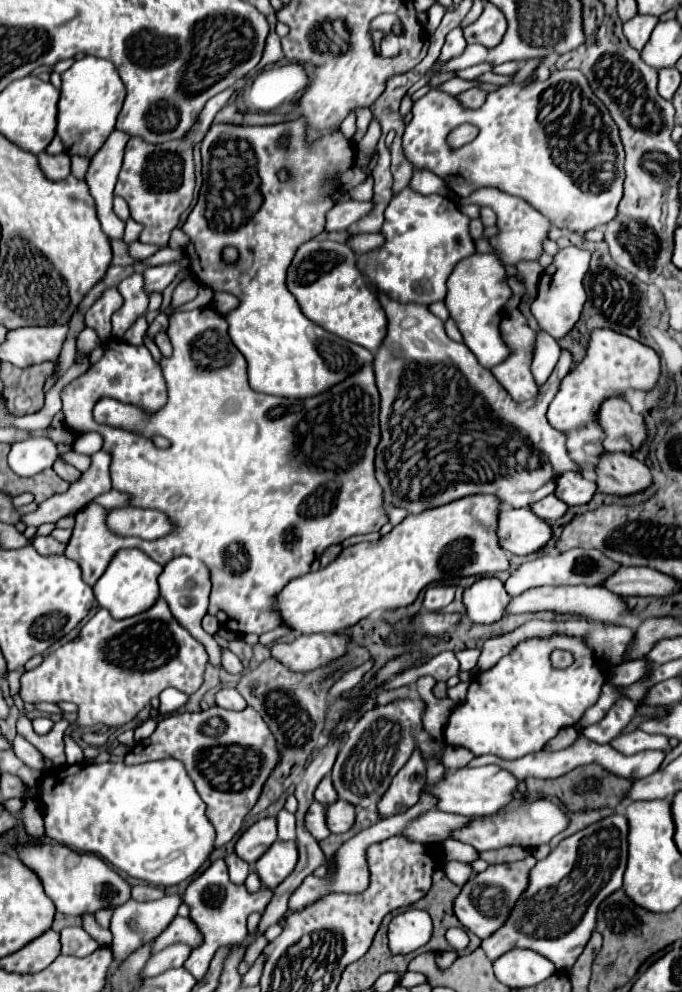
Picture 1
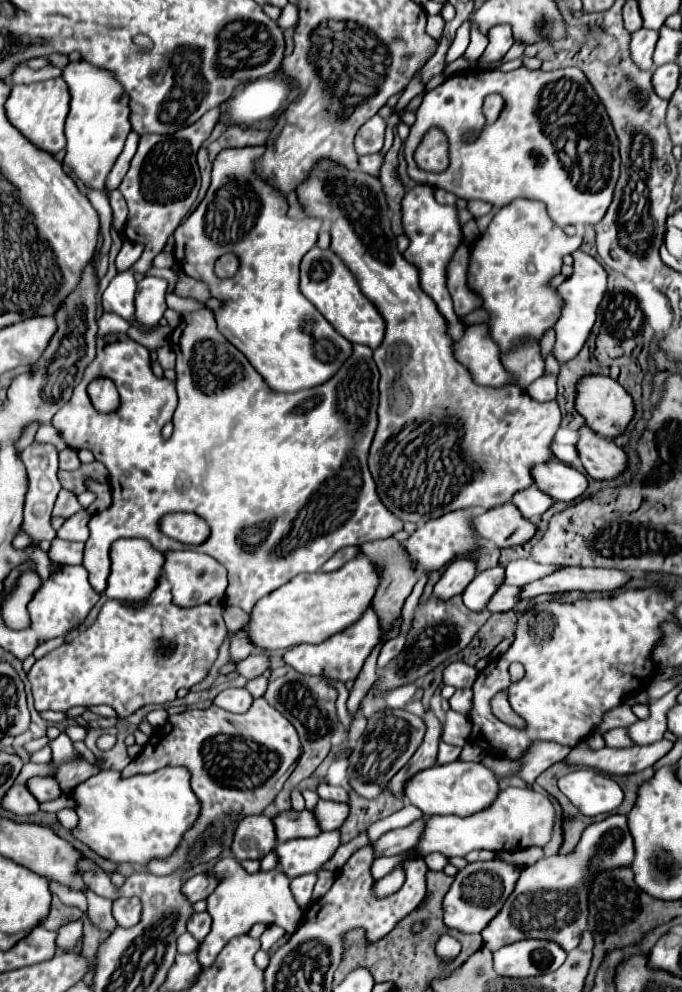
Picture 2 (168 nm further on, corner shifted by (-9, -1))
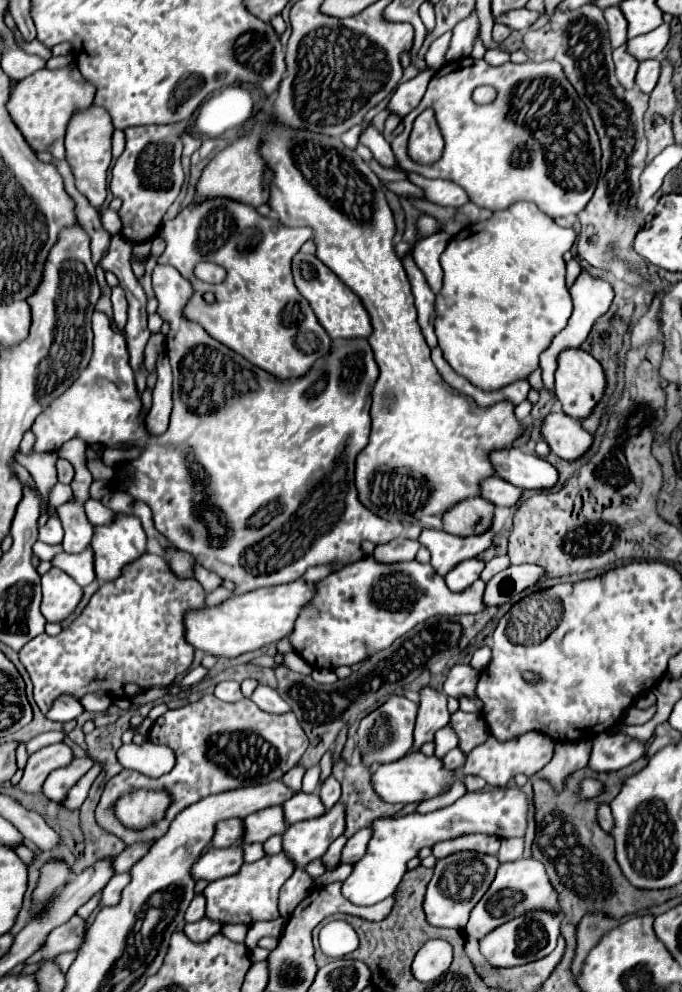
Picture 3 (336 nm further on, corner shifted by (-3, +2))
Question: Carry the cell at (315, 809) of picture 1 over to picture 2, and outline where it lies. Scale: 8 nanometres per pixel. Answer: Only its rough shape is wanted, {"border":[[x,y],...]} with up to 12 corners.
{"border":[[307,809],[273,817],[279,843],[321,833]]}

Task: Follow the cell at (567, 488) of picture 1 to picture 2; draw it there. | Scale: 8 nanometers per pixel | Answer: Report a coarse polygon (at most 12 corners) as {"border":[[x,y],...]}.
{"border":[[553,459],[531,467],[535,485],[553,501],[587,489],[577,469]]}

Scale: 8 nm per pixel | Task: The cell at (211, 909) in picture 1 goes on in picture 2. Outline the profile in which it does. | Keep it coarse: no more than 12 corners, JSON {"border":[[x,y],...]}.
{"border":[[231,855],[211,871],[213,927],[201,967],[255,923],[297,929],[303,911],[283,871],[247,873]]}

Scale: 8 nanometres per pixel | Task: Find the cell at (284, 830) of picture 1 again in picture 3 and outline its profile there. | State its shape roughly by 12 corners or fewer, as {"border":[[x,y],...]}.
{"border":[[295,766],[283,776],[293,794],[301,790],[301,778],[305,774],[301,766]]}

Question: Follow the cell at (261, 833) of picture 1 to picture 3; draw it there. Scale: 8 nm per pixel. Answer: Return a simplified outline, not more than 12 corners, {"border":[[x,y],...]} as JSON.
{"border":[[243,820],[217,824],[213,846],[231,848],[241,844]]}

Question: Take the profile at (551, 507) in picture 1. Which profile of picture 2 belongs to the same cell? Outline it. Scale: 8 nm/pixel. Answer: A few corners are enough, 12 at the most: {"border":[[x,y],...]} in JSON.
{"border":[[537,487],[513,495],[525,519],[537,519],[553,501]]}

